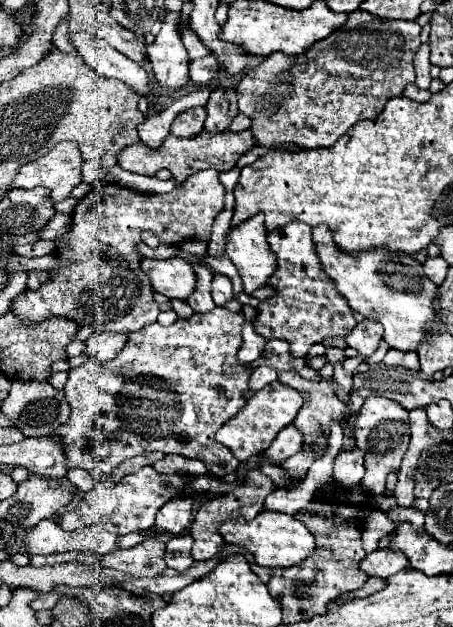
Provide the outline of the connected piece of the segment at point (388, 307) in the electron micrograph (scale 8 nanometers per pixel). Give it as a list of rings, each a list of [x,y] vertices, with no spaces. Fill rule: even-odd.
[[[315,225],[311,229],[311,237],[327,279],[333,281],[335,291],[347,299],[349,307],[365,319],[379,321],[385,327],[383,341],[391,349],[415,351],[421,337],[425,337],[425,329],[437,325],[437,313],[433,311],[437,285],[433,285],[423,275],[423,265],[411,255],[393,253],[385,247],[377,247],[373,251],[345,253],[333,241],[327,225]]]

